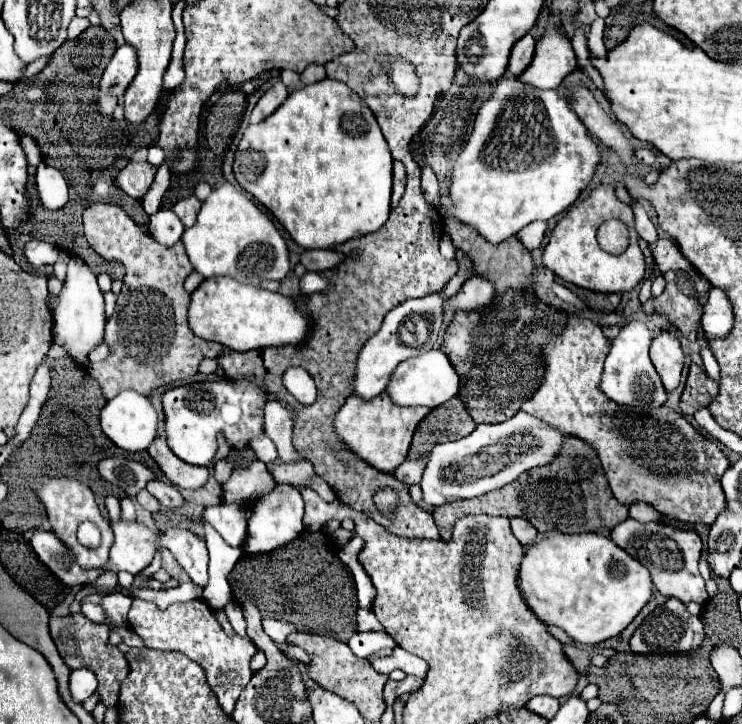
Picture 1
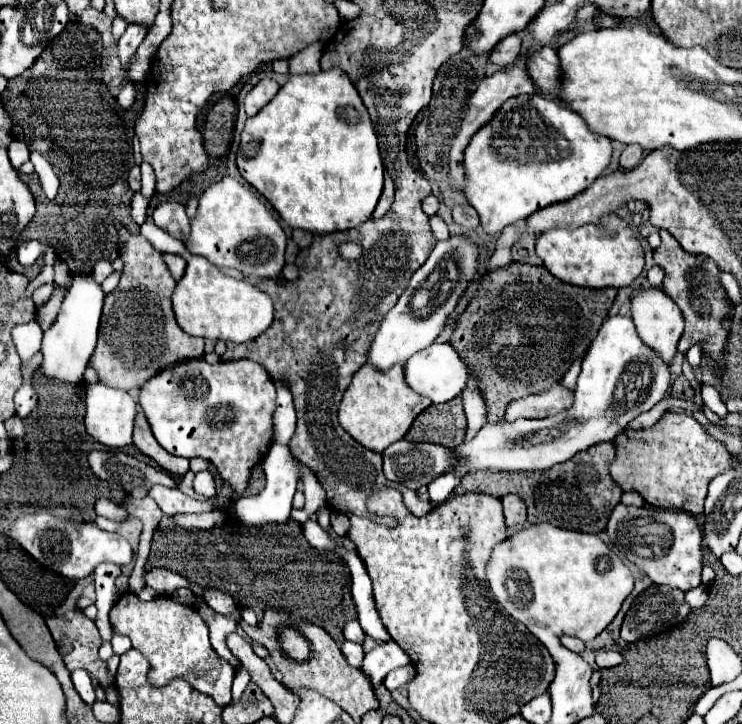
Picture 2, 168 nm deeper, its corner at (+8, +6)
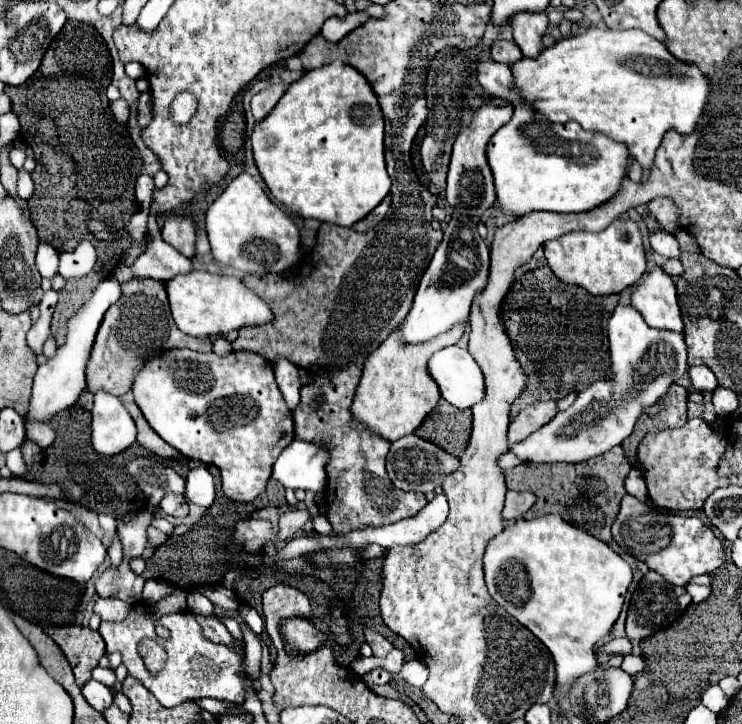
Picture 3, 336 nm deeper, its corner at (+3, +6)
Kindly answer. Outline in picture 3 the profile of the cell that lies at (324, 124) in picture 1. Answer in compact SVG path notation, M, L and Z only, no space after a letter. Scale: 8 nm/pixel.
M343 61L305 71L275 109L255 125L251 141L271 195L291 213L351 227L371 213L391 189L385 169L385 117L363 73Z

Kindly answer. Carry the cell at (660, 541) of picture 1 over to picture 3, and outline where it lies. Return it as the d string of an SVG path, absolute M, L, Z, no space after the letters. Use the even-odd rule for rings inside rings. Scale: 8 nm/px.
M625 495L621 501L621 511L613 523L613 541L673 585L687 585L691 577L711 573L725 563L721 541L701 519L649 507L631 495ZM653 549L661 551L653 553Z

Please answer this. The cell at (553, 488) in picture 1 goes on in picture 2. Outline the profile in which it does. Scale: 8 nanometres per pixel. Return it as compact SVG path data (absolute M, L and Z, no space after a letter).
M598 443L598 445L592 445L580 453L576 453L572 459L560 463L560 465L554 465L550 469L544 469L544 471L526 471L526 473L474 473L472 477L466 477L452 493L450 497L454 495L460 495L460 493L484 493L484 495L492 495L492 497L498 497L502 499L504 495L518 495L524 499L524 503L528 505L528 521L530 523L550 523L550 525L556 525L556 527L562 527L562 529L572 529L572 531L586 531L586 533L600 533L606 529L606 523L608 523L608 517L610 517L610 511L614 509L616 503L620 503L620 497L622 497L622 491L620 487L612 481L610 473L608 473L608 465L614 457L614 445L612 443Z

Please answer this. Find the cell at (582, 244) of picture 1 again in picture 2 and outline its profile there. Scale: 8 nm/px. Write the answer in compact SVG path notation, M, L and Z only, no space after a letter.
M616 213L600 219L604 229L596 225L582 225L578 229L548 229L536 239L536 255L544 261L550 273L566 283L578 287L626 287L644 269L644 251L632 229Z

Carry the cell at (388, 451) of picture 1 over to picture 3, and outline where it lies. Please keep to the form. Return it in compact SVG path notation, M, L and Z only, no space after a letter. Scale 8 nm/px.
M465 321L459 325L453 325L447 333L441 333L433 337L431 341L423 343L405 343L401 337L401 331L395 329L375 351L369 353L363 367L363 377L359 381L355 401L353 401L353 415L363 421L373 433L397 441L405 435L411 435L423 419L431 413L431 409L437 405L441 393L439 385L433 381L427 369L429 357L447 347L459 343L465 331Z

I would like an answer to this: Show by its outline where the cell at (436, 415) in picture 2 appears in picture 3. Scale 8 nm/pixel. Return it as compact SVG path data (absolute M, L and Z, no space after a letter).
M439 399L439 405L429 413L415 435L461 457L471 435L471 411L461 411L445 399Z

